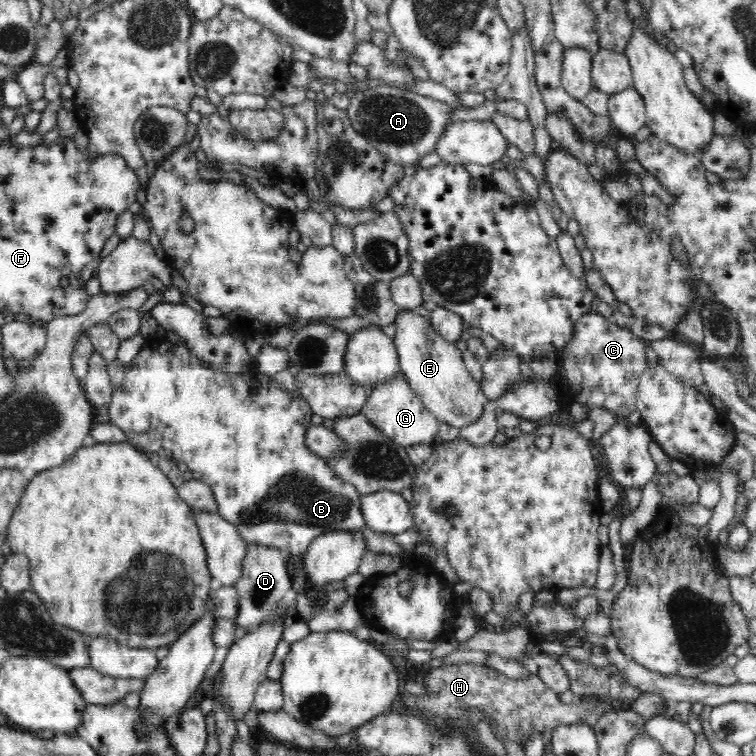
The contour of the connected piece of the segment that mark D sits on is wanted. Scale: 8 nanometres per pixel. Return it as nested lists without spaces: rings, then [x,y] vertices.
[[[249,544],[242,576],[234,587],[239,597],[239,608],[234,619],[240,630],[247,633],[264,621],[272,621],[279,612],[281,602],[292,595],[292,580],[286,571],[285,552],[262,544]]]

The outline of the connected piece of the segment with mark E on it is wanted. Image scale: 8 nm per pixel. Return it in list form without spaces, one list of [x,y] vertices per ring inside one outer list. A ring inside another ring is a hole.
[[[400,309],[397,312],[395,327],[393,341],[398,353],[400,373],[420,397],[425,408],[436,415],[440,422],[459,429],[475,423],[489,400],[466,369],[462,351],[456,347],[456,342],[441,338],[430,319],[414,313],[412,309]]]

